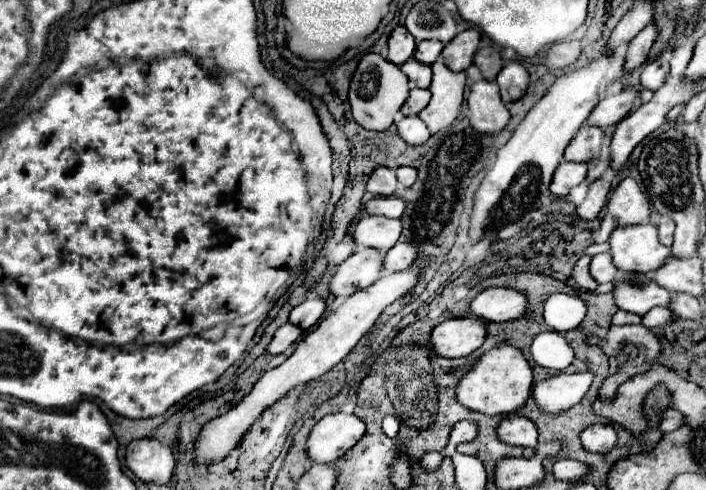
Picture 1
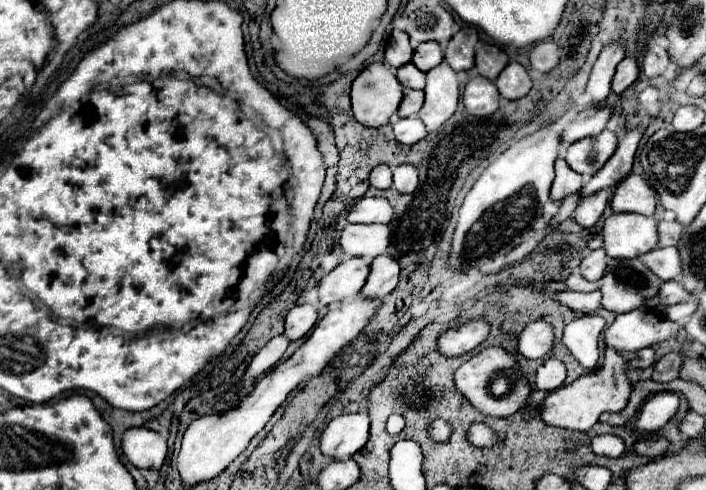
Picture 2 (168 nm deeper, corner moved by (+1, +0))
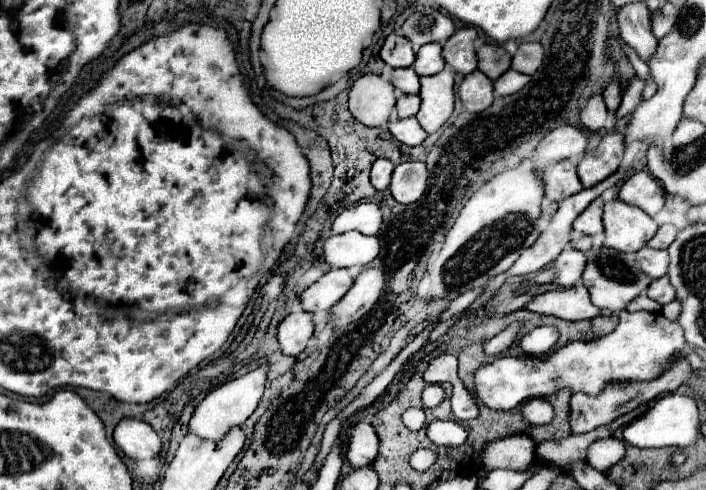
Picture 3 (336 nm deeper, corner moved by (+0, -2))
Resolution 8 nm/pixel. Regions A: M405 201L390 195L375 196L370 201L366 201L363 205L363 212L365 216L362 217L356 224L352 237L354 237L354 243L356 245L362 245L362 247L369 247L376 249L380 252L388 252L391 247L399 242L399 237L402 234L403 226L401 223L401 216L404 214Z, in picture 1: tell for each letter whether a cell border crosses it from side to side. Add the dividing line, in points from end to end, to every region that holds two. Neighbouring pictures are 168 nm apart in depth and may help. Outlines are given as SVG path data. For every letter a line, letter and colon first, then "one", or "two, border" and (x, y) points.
A: two, border (365, 216), (381, 215), (390, 218), (400, 218)

